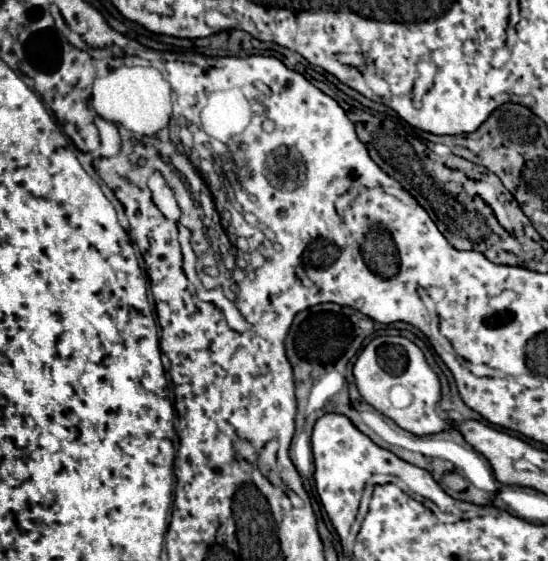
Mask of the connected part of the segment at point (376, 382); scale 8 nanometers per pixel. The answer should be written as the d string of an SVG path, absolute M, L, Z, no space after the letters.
M377 336L359 354L355 366L355 384L367 404L391 418L403 430L415 436L429 436L445 430L449 424L437 414L441 386L437 374L427 364L423 352L403 336Z

